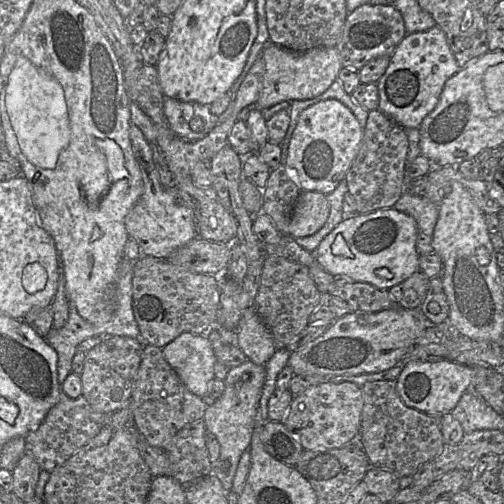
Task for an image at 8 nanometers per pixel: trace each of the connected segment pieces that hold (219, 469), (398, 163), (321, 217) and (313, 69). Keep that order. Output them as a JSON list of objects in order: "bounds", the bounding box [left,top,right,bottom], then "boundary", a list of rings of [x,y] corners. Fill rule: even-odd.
[{"bounds":[203,360,265,491],"boundary":[[[250,360],[240,366],[230,368],[225,380],[223,380],[224,393],[205,411],[203,420],[207,433],[213,434],[220,444],[220,457],[213,465],[212,474],[219,478],[226,491],[232,490],[239,460],[250,446],[265,376],[265,366],[257,365]]]},{"bounds":[344,109,408,214],"boundary":[[[378,109],[370,110],[360,147],[344,179],[359,214],[393,207],[405,190],[408,138],[405,128]]]},{"bounds":[288,191,329,238],"boundary":[[[301,191],[291,212],[288,234],[295,238],[315,233],[326,222],[329,210],[324,193]]]},{"bounds":[257,41,343,111],"boundary":[[[268,41],[262,50],[262,57],[265,64],[264,77],[257,100],[257,108],[261,111],[282,101],[317,97],[331,86],[343,67],[335,46],[295,51]]]}]

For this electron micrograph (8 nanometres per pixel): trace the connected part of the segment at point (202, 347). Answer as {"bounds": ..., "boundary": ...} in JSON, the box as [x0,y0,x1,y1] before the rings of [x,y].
{"bounds":[162,332,217,395],"boundary":[[[183,332],[162,347],[163,356],[184,385],[195,395],[209,395],[209,382],[215,378],[217,361],[205,335]]]}

